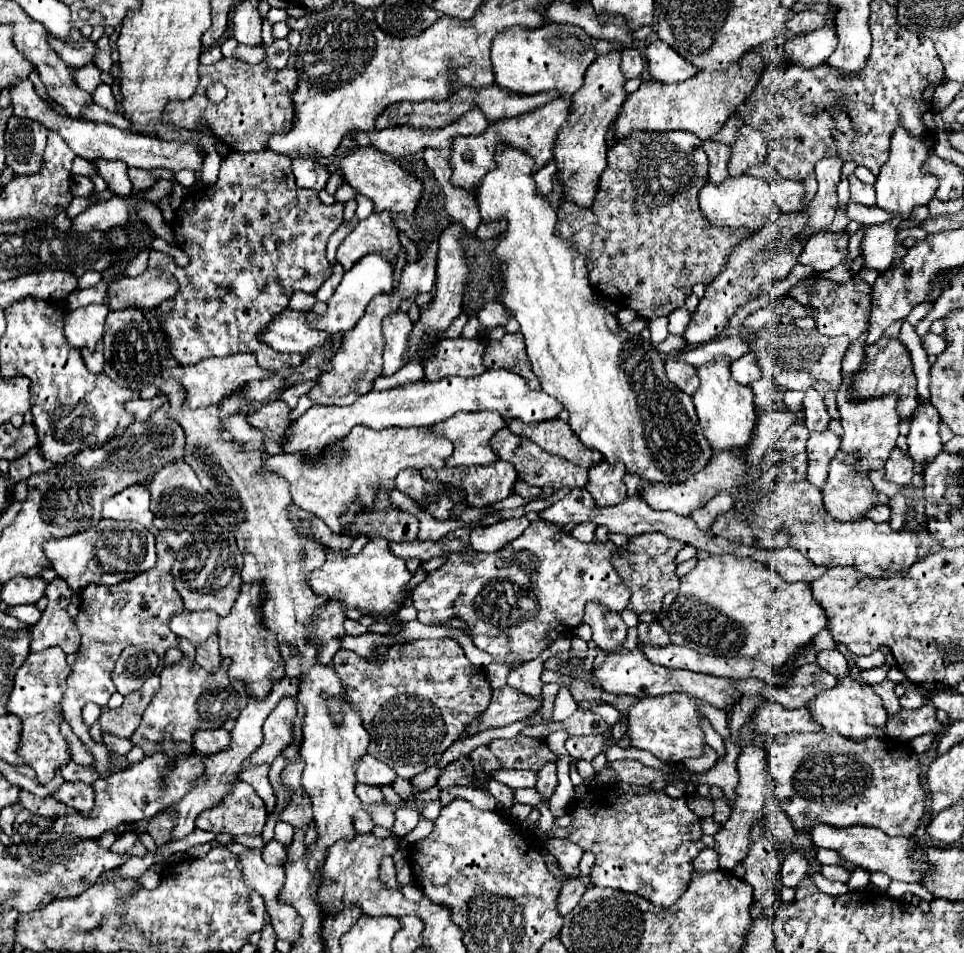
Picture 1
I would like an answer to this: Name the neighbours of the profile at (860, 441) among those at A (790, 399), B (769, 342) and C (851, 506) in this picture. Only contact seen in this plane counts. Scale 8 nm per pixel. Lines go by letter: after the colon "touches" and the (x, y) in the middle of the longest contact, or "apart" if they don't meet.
A: apart
B: touches (841, 366)
C: touches (862, 469)

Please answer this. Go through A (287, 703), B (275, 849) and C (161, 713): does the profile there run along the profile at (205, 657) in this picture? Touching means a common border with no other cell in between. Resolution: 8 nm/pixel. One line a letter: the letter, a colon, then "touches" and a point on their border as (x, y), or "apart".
A: apart
B: apart
C: touches (205, 669)

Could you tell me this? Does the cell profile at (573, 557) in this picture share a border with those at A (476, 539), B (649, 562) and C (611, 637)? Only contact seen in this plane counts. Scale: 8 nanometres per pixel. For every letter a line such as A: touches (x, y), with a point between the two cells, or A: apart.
A: touches (500, 547)
B: touches (622, 577)
C: touches (601, 607)

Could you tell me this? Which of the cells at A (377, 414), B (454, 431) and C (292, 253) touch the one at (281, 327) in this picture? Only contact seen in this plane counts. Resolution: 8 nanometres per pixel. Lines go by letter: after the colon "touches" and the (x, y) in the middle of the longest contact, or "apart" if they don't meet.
A: apart
B: apart
C: touches (266, 329)

